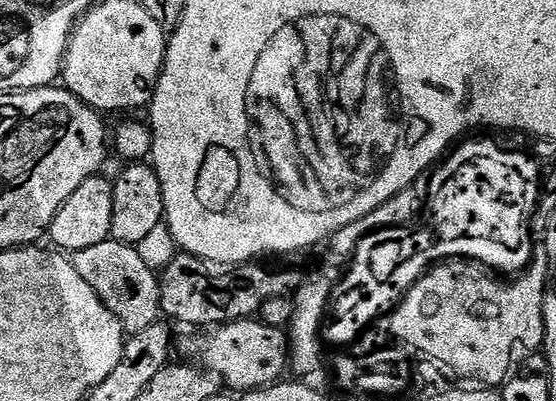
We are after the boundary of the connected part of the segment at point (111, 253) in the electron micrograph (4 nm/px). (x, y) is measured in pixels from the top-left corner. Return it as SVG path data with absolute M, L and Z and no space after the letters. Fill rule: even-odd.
M110 239L98 243L96 247L83 247L76 250L72 254L71 260L75 271L79 271L79 275L83 275L84 281L92 287L95 295L99 295L99 299L103 299L105 306L124 324L126 334L132 335L143 331L154 325L162 316L161 282L158 274L151 267L147 267L147 263L143 263L143 259L139 259L139 251L136 247Z

